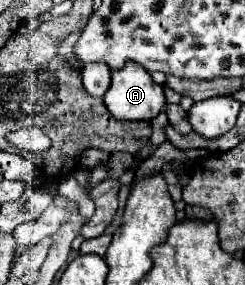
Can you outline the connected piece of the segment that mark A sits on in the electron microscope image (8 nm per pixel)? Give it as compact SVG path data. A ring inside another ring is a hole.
M125 62L121 70L111 72L111 86L103 96L109 112L119 120L153 120L165 108L163 86L155 84L151 74L137 62Z

